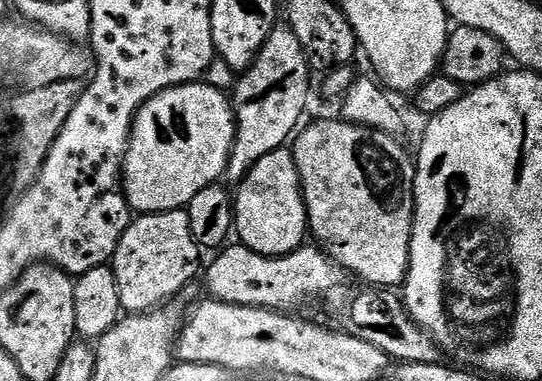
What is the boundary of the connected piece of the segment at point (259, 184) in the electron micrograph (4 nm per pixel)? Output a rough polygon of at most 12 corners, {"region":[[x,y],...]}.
{"region":[[295,154],[265,155],[233,197],[238,244],[283,257],[304,244]]}

